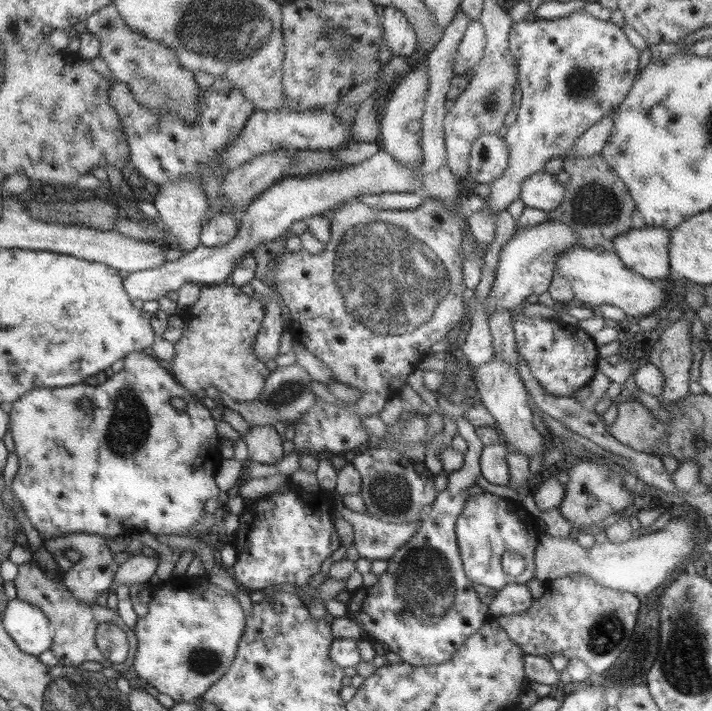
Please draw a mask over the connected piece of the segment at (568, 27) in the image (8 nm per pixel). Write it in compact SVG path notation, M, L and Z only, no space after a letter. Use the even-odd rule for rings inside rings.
M583 10L554 20L538 17L514 23L509 30L509 51L513 59L518 61L517 80L522 100L518 117L505 135L509 148L508 168L490 184L490 199L484 208L495 213L506 210L509 204L521 198L521 186L526 178L544 171L546 162L551 158L568 156L584 132L602 118L616 112L639 75L641 54L628 41L626 29L610 20L600 20Z

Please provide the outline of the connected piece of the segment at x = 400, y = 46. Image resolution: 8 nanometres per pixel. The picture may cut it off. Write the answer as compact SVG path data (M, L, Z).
M389 6L383 11L384 41L394 56L413 57L418 47L415 28L399 8Z

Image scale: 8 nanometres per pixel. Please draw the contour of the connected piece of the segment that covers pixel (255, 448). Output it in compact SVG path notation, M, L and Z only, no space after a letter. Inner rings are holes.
M252 426L242 437L247 443L251 461L270 465L283 459L283 442L274 426Z

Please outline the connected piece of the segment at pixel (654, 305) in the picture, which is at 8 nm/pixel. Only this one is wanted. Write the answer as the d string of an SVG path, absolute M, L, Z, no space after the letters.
M580 245L571 246L558 257L554 274L566 278L566 282L572 286L574 303L587 307L610 304L612 307L622 309L627 319L633 321L656 314L670 300L668 292L658 284L658 281L643 278L636 272L628 270L614 249L600 254L595 249L590 250Z

